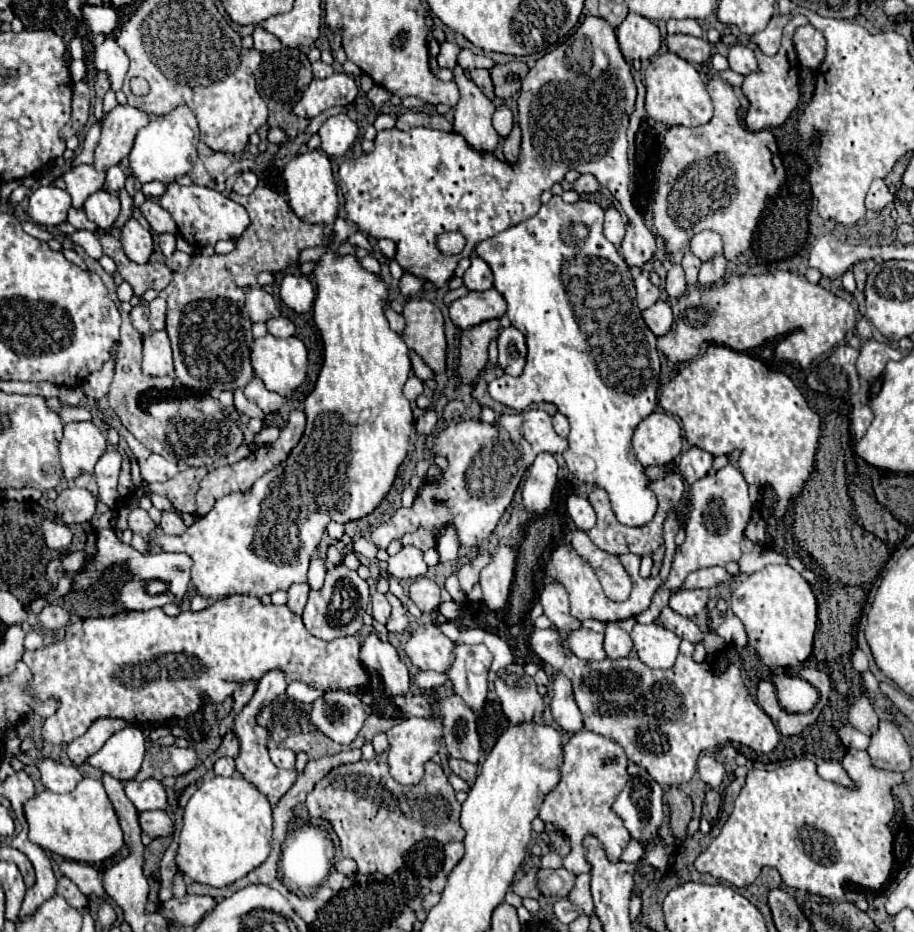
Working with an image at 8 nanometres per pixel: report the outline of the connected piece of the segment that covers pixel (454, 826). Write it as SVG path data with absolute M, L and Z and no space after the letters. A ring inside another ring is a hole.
M388 752L370 762L342 764L314 786L306 796L306 808L312 818L318 816L332 824L340 838L342 854L356 860L360 874L394 874L402 866L402 856L424 838L438 840L440 844L464 840L454 788L448 784L442 766L432 760L426 762L424 778L414 786L398 784L390 776Z

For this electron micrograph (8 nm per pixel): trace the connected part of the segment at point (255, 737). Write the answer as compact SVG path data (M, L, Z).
M262 678L260 680L260 686L256 688L256 694L254 698L236 714L234 718L234 734L238 736L238 742L240 742L240 756L236 758L236 772L246 778L254 788L258 788L272 806L276 806L280 802L280 798L290 790L290 786L294 784L296 780L296 772L286 772L286 770L280 770L274 766L274 762L270 760L268 756L268 748L266 748L266 740L268 740L268 730L258 726L256 722L256 714L260 712L262 706L270 704L274 698L272 696L278 696L278 680L276 678Z

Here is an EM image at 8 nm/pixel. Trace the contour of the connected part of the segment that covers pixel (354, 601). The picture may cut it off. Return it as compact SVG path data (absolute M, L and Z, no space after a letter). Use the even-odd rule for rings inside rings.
M342 564L326 574L326 582L322 590L310 592L308 604L302 614L304 626L312 636L320 640L336 640L342 636L354 636L362 628L362 616L368 608L368 600L370 600L368 584L354 570L348 570Z

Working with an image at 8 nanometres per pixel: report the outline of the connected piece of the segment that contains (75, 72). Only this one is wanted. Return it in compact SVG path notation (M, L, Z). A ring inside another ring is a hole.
M74 60L68 70L70 70L72 82L80 82L80 80L84 80L84 76L86 76L86 64L84 64L84 60Z

